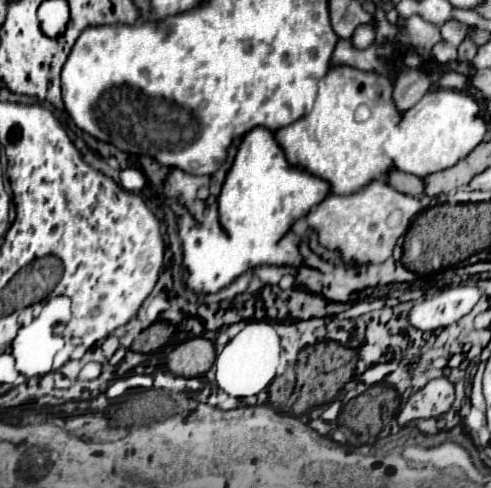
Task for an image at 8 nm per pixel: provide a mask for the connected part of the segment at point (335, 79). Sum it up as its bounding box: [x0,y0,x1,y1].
[274,67,400,193]

